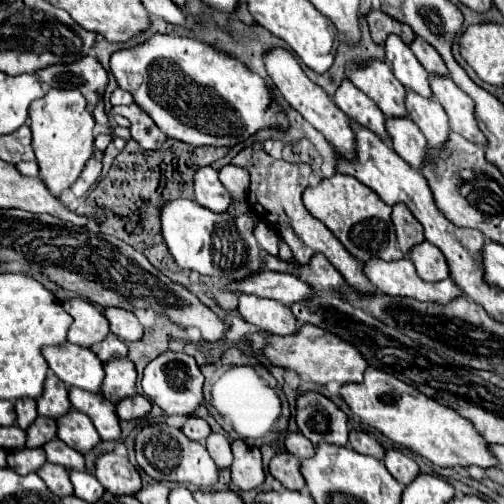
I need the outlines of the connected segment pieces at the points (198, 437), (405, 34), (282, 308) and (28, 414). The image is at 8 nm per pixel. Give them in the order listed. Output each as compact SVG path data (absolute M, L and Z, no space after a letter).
M197 416L187 418L187 422L185 422L185 426L183 426L181 430L183 430L183 434L185 434L189 440L195 440L195 442L205 442L207 436L211 434L209 424L207 424L205 420L197 418Z
M371 10L367 14L367 24L371 30L371 36L377 44L383 44L389 34L397 34L403 38L405 44L413 40L413 30L407 24L399 24L399 20L393 20L393 16L385 16L383 10Z
M241 294L237 312L249 324L255 324L255 326L259 326L259 328L263 328L263 330L267 330L271 334L287 336L291 332L297 332L297 328L299 328L299 322L291 314L289 306L285 306L285 304L277 302L277 300Z
M29 398L17 400L15 402L15 412L17 412L17 424L23 430L27 430L29 424L33 424L33 420L37 418L37 404L35 404L35 400L29 400Z

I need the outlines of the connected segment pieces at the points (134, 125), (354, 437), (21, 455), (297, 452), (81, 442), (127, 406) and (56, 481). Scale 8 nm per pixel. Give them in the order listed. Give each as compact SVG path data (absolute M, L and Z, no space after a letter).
M129 104L129 106L113 106L111 114L121 114L131 122L131 136L133 140L137 140L145 150L159 150L165 142L165 134L155 126L155 122L137 106L137 104Z
M351 430L349 434L349 444L355 452L359 454L365 454L365 456L371 456L371 458L377 458L377 460L383 460L385 458L385 448L375 440L371 438L369 434L365 432L357 432L357 430Z
M23 448L17 452L9 452L7 454L7 464L11 470L15 470L17 474L29 474L29 472L37 472L43 464L47 462L45 450L43 448Z
M289 434L285 438L285 446L293 456L297 456L301 460L313 456L313 452L315 452L315 446L303 434Z
M71 410L57 420L57 426L57 438L81 454L91 452L101 442L101 436L97 436L93 422L83 412Z
M135 396L135 398L127 398L121 400L117 404L117 416L121 420L141 420L151 412L151 402L145 396Z
M45 464L39 472L37 472L45 484L49 486L49 490L59 496L59 498L65 498L65 496L73 496L73 484L69 480L69 472L63 468L63 466L57 466L57 464Z

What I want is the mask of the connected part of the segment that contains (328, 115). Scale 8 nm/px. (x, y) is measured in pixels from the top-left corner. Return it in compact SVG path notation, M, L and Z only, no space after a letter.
M275 46L275 48L269 48L265 54L263 54L263 62L265 62L265 68L267 68L267 74L269 78L273 80L273 84L279 88L279 92L283 94L283 98L309 122L313 124L313 128L317 128L343 156L349 156L353 158L353 150L355 150L355 134L351 132L349 128L349 118L345 116L345 112L341 112L335 102L325 94L325 90L317 84L313 84L305 72L301 70L297 58L281 48L281 46Z

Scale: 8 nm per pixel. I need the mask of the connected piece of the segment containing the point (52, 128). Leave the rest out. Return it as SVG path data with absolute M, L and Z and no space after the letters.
M51 88L43 98L29 106L29 118L39 176L49 192L59 198L61 192L71 188L71 184L79 178L83 166L93 154L93 114L87 110L87 102L81 92Z

